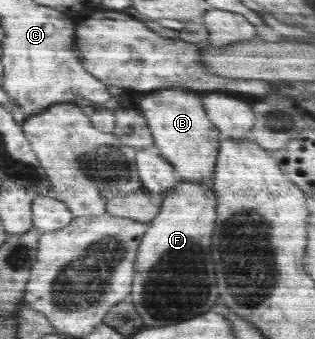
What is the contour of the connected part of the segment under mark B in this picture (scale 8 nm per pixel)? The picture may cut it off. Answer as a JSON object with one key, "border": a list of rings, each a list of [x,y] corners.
{"border":[[[161,88],[149,92],[139,103],[139,109],[149,121],[153,135],[153,145],[159,149],[161,157],[175,167],[181,181],[208,185],[213,177],[215,159],[222,135],[207,119],[201,103],[203,97],[187,93],[187,89]]]}

